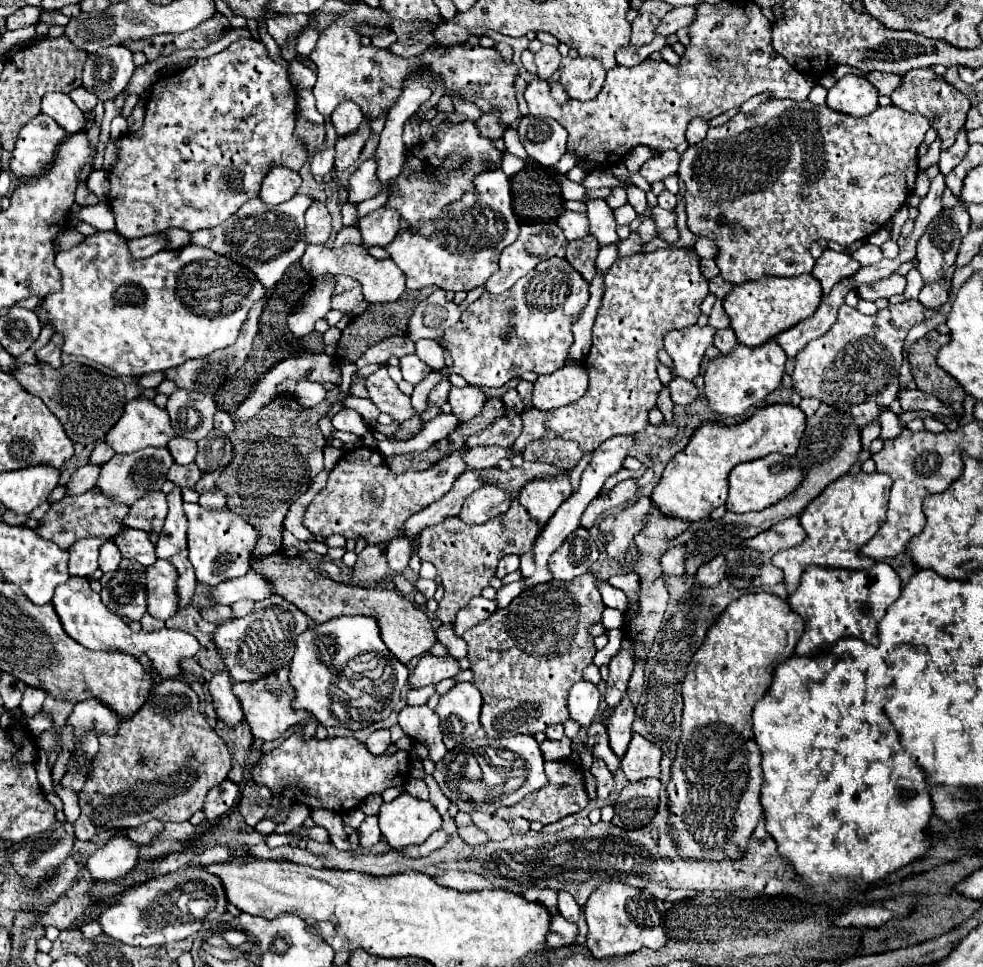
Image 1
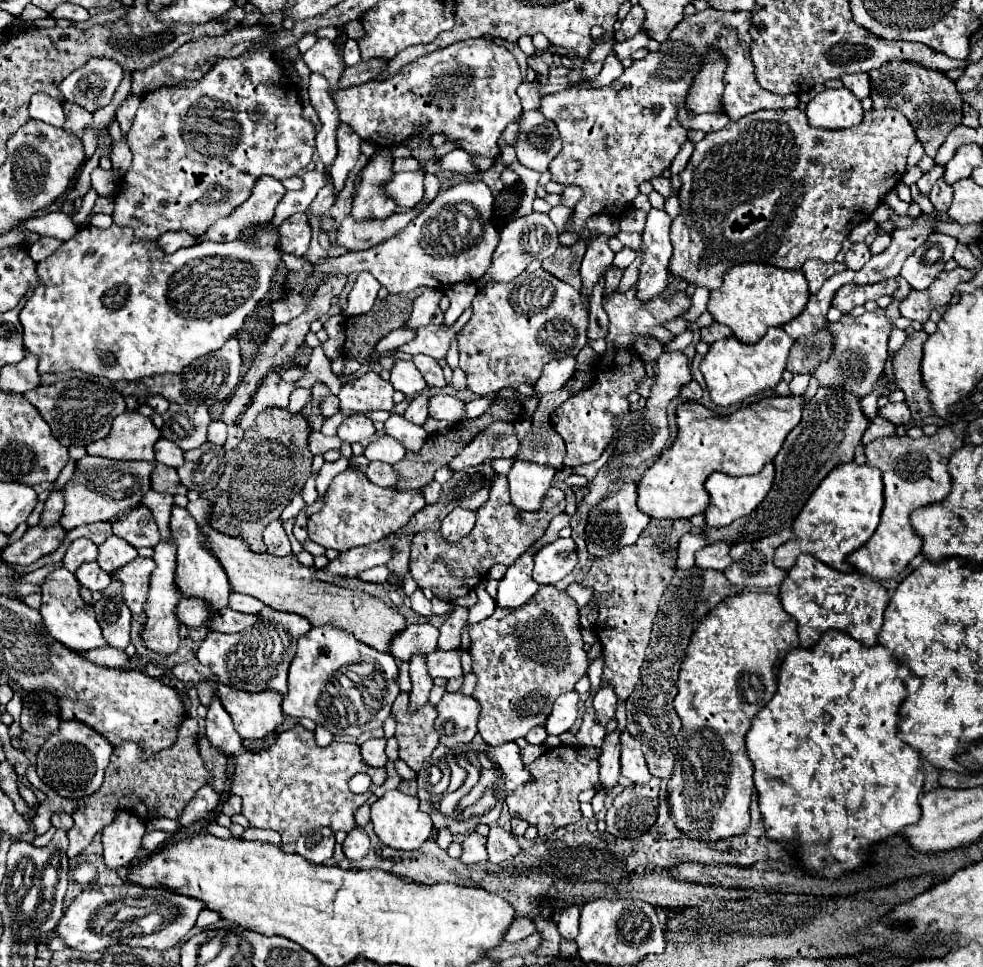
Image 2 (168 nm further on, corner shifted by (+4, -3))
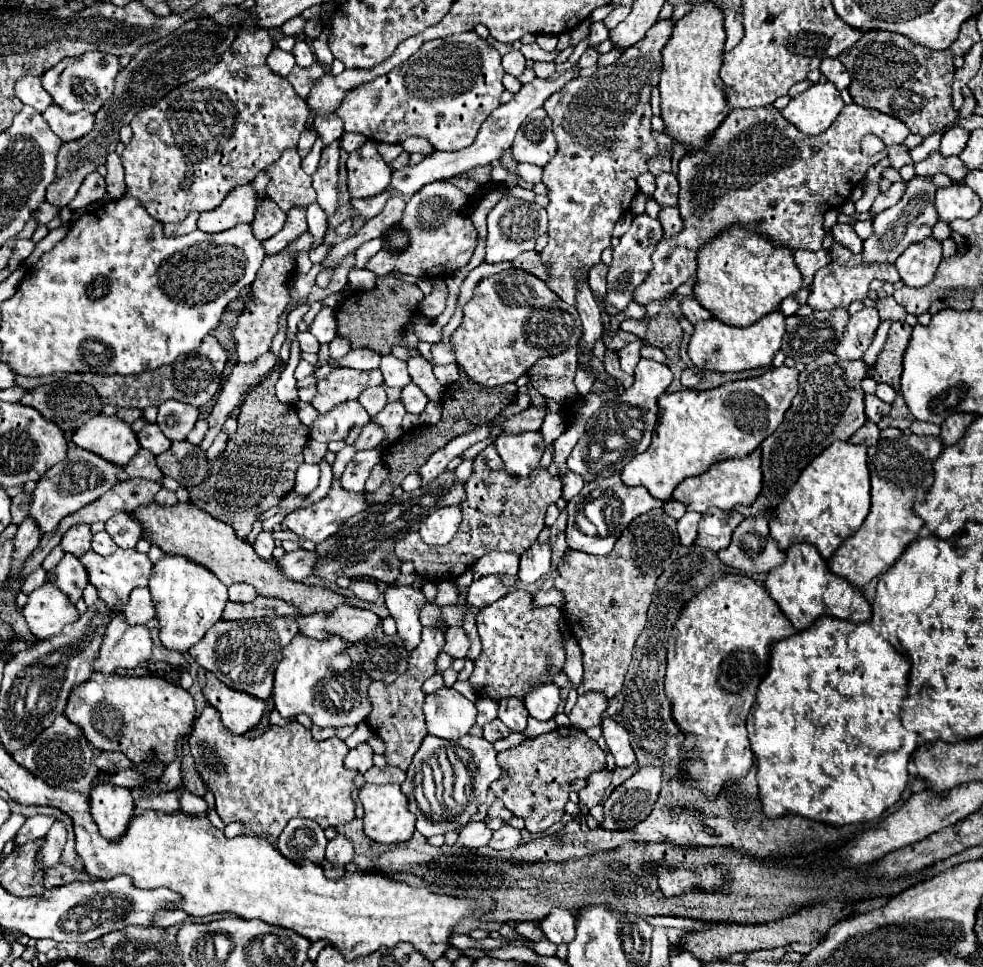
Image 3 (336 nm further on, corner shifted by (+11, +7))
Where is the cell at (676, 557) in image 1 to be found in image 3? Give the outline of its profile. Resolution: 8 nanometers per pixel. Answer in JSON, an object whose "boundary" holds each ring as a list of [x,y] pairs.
{"boundary":[[[685,513],[679,521],[677,521],[677,533],[681,539],[681,545],[693,545],[697,539],[697,523],[699,523],[701,515],[699,513]]]}

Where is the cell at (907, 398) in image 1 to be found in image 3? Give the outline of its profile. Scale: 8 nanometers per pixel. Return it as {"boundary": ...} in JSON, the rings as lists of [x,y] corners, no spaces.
{"boundary":[[[865,395],[865,417],[867,421],[879,423],[887,413],[889,413],[891,405],[883,403],[877,395]]]}

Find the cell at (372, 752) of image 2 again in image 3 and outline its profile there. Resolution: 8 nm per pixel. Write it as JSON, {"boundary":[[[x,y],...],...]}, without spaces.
{"boundary":[[[359,743],[357,749],[349,751],[345,757],[345,767],[355,769],[357,773],[365,773],[373,767],[373,751],[367,743]]]}

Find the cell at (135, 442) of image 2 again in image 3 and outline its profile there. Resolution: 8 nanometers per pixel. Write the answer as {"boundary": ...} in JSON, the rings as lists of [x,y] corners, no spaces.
{"boundary":[[[97,415],[75,429],[71,441],[77,447],[91,451],[119,467],[127,465],[137,449],[141,449],[137,443],[137,435],[131,431],[131,425],[117,417],[103,415]]]}

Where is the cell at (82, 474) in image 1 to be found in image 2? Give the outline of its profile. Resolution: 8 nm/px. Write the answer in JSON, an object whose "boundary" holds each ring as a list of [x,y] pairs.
{"boundary":[[[54,489],[46,501],[46,507],[44,507],[44,513],[42,513],[42,519],[40,523],[42,525],[52,525],[60,519],[62,515],[62,509],[64,509],[64,493],[62,489]]]}

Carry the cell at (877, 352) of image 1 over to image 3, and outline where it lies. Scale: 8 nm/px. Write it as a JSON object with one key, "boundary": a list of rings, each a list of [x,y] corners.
{"boundary":[[[865,307],[859,313],[851,315],[847,329],[835,353],[841,359],[861,359],[867,347],[873,341],[873,335],[879,327],[879,313],[873,307]]]}

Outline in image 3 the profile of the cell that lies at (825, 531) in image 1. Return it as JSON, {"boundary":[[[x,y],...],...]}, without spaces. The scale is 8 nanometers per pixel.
{"boundary":[[[833,441],[829,449],[817,455],[803,471],[801,477],[789,487],[789,493],[785,495],[785,501],[773,511],[773,517],[769,519],[771,537],[779,543],[779,549],[785,551],[793,543],[811,543],[817,547],[823,559],[829,559],[835,549],[841,545],[843,539],[853,535],[861,523],[865,521],[871,505],[869,495],[869,469],[867,469],[867,445],[855,445],[851,441]]]}

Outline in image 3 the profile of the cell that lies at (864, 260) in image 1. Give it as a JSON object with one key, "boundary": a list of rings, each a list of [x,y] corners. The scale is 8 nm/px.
{"boundary":[[[837,223],[833,229],[833,239],[843,243],[847,249],[851,249],[853,253],[861,253],[863,249],[863,241],[857,237],[857,233],[853,231],[853,225],[851,223]]]}

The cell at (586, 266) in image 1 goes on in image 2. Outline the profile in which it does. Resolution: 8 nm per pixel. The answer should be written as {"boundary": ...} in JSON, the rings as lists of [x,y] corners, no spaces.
{"boundary":[[[584,241],[574,243],[570,247],[560,245],[552,257],[542,261],[542,267],[546,271],[550,271],[554,277],[558,277],[566,283],[572,283],[572,287],[580,289],[580,263],[582,263],[584,253],[586,253]]]}

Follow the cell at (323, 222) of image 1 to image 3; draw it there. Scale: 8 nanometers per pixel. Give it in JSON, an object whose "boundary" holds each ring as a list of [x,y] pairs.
{"boundary":[[[261,199],[257,203],[257,213],[251,223],[251,229],[259,241],[265,241],[277,231],[281,231],[283,223],[285,223],[285,213],[271,199]]]}

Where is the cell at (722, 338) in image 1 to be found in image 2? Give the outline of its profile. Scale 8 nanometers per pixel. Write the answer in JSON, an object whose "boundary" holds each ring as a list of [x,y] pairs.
{"boundary":[[[712,323],[710,327],[700,329],[700,333],[702,333],[702,341],[706,341],[708,345],[712,345],[712,343],[716,343],[720,339],[732,337],[732,331],[726,325],[722,325],[722,323]]]}

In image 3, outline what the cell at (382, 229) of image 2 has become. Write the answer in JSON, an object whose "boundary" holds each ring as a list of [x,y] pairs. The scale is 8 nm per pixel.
{"boundary":[[[385,191],[385,193],[379,193],[377,197],[353,199],[351,203],[353,203],[353,207],[355,207],[357,215],[359,215],[359,217],[363,217],[365,221],[369,221],[369,219],[373,219],[377,213],[381,213],[381,211],[383,211],[383,207],[385,207],[387,199],[389,199],[389,191]]]}

